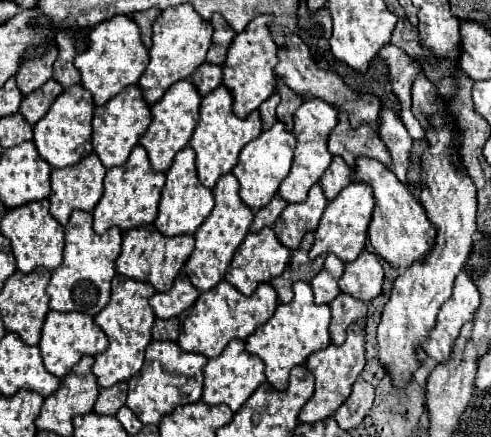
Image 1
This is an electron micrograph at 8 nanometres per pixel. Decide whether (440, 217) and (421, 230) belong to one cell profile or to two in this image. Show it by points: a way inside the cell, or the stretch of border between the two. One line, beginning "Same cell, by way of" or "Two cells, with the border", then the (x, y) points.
Two cells, with the border (410, 268), (418, 260), (425, 258), (428, 252), (431, 252), (431, 249), (436, 245), (436, 229), (428, 220), (426, 211), (420, 201)

